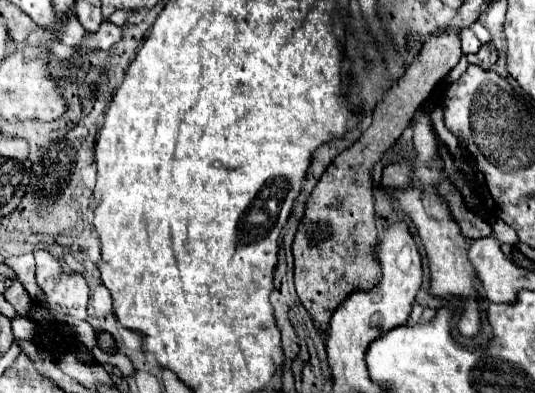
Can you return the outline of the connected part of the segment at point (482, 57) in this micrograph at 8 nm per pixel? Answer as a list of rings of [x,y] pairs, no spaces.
[[[486,43],[486,45],[480,47],[480,51],[476,55],[466,55],[466,59],[468,59],[468,63],[474,63],[474,65],[478,65],[482,69],[490,69],[496,63],[498,53],[496,53],[492,43]]]

